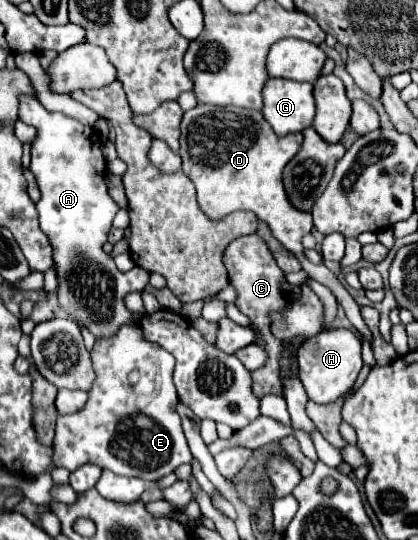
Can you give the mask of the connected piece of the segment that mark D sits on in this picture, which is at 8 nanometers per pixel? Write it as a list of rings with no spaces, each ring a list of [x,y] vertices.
[[[196,105],[182,115],[180,123],[182,171],[194,183],[202,211],[212,219],[220,219],[238,209],[256,213],[256,217],[270,227],[272,235],[300,261],[302,269],[334,293],[334,297],[346,311],[346,317],[360,331],[360,335],[372,341],[372,335],[362,321],[360,307],[338,281],[338,277],[328,267],[310,263],[304,255],[302,239],[312,229],[312,217],[294,209],[282,187],[282,169],[296,155],[300,143],[302,133],[278,137],[266,123],[262,113],[254,109]]]

